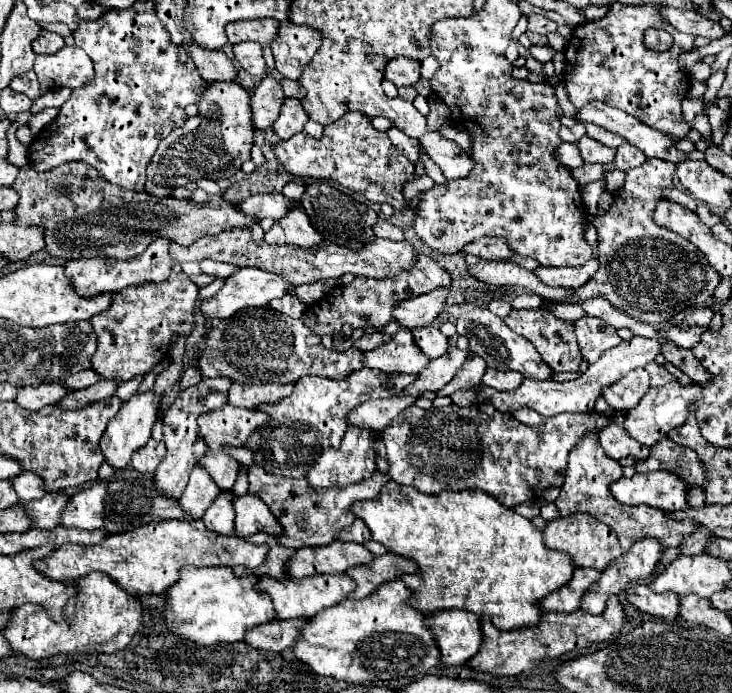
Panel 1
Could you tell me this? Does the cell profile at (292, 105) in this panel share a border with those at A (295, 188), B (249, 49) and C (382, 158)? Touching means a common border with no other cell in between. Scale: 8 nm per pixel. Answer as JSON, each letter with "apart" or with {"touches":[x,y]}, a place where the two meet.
{"A":"apart","B":"apart","C":{"touches":[292,136]}}

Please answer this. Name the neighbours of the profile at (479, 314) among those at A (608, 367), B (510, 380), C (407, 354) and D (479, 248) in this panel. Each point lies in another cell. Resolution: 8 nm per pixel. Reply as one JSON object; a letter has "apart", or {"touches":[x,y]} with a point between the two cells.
{"A":{"touches":[537,379]},"B":{"touches":[507,369]},"C":"apart","D":"apart"}

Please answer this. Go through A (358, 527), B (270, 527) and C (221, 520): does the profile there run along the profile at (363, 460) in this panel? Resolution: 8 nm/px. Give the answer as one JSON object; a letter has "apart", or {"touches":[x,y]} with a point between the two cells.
{"A":"apart","B":"apart","C":"apart"}

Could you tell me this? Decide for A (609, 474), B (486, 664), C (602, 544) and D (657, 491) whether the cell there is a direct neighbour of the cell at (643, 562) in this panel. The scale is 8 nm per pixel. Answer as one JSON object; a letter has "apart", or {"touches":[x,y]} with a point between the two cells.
{"A":{"touches":[644,538]},"B":{"touches":[599,613]},"C":{"touches":[611,561]},"D":"apart"}

